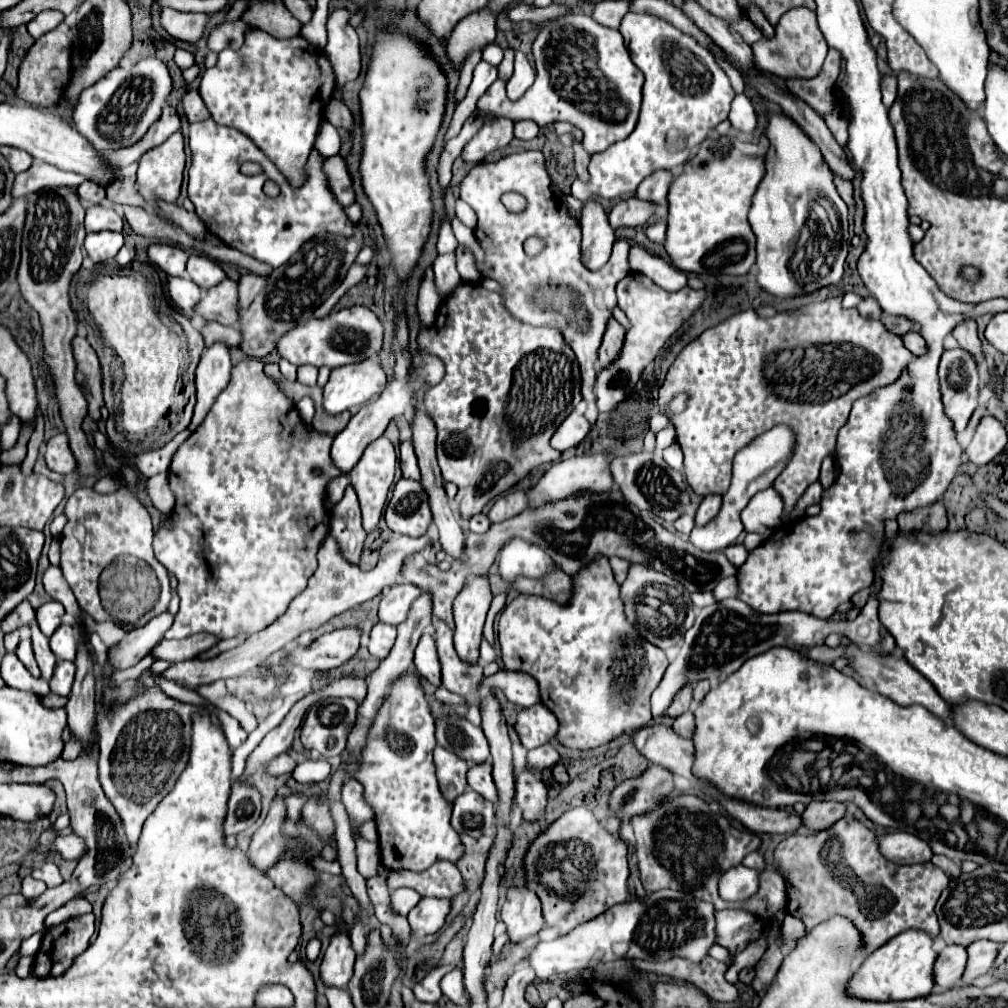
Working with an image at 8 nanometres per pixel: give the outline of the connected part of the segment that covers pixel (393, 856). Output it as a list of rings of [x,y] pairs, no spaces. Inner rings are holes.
[[[402,675],[400,683],[390,687],[390,695],[382,705],[382,711],[376,715],[374,735],[370,735],[370,743],[366,745],[366,759],[362,759],[362,771],[354,775],[354,779],[364,785],[366,801],[374,807],[380,833],[380,855],[384,867],[388,869],[422,871],[428,869],[436,859],[448,859],[454,863],[464,853],[464,845],[450,825],[452,805],[446,803],[438,791],[432,763],[434,745],[434,717],[430,713],[430,703],[420,687],[420,679],[416,675]]]

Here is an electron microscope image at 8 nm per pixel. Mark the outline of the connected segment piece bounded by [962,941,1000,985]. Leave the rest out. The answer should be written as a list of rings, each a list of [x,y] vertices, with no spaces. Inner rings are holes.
[[[976,941],[968,947],[970,959],[968,959],[968,967],[966,967],[966,975],[962,977],[966,985],[970,985],[970,981],[974,981],[976,977],[988,973],[998,957],[998,943],[996,941]]]

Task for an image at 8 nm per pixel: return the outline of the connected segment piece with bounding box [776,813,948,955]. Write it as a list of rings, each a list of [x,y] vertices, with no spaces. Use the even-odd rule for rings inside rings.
[[[846,813],[826,831],[812,833],[810,839],[804,839],[804,835],[786,837],[776,847],[776,863],[784,879],[786,871],[792,877],[786,879],[786,911],[802,919],[806,931],[830,915],[846,915],[862,927],[866,935],[866,955],[906,929],[924,929],[934,937],[940,931],[934,905],[948,883],[946,873],[938,871],[932,863],[898,865],[888,861],[878,851],[876,835],[860,825],[852,813]]]

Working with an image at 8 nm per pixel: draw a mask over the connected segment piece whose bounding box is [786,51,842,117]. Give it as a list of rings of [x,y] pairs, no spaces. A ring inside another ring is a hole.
[[[828,51],[828,57],[824,61],[822,73],[814,79],[788,79],[786,85],[790,93],[806,101],[820,117],[826,117],[832,113],[836,103],[836,79],[840,75],[840,63],[842,57],[838,51]]]

